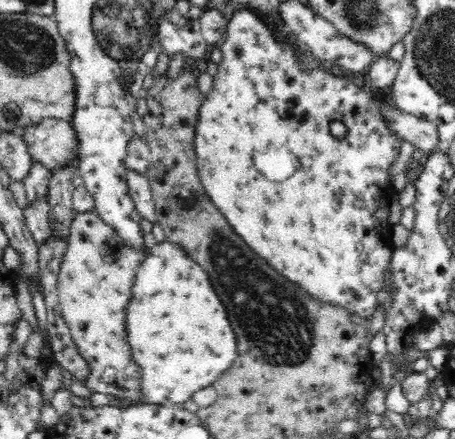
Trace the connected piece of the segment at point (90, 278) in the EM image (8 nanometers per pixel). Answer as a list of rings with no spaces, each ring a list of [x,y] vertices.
[[[96,210],[78,212],[74,214],[74,220],[70,224],[67,246],[57,274],[61,317],[70,329],[78,352],[91,366],[91,375],[85,386],[92,393],[113,395],[117,398],[117,402],[128,400],[136,403],[140,400],[140,373],[136,363],[132,362],[128,341],[125,339],[124,310],[128,306],[128,296],[132,296],[136,270],[146,257],[146,252],[135,248],[135,245],[127,244],[119,232],[104,221]]]

